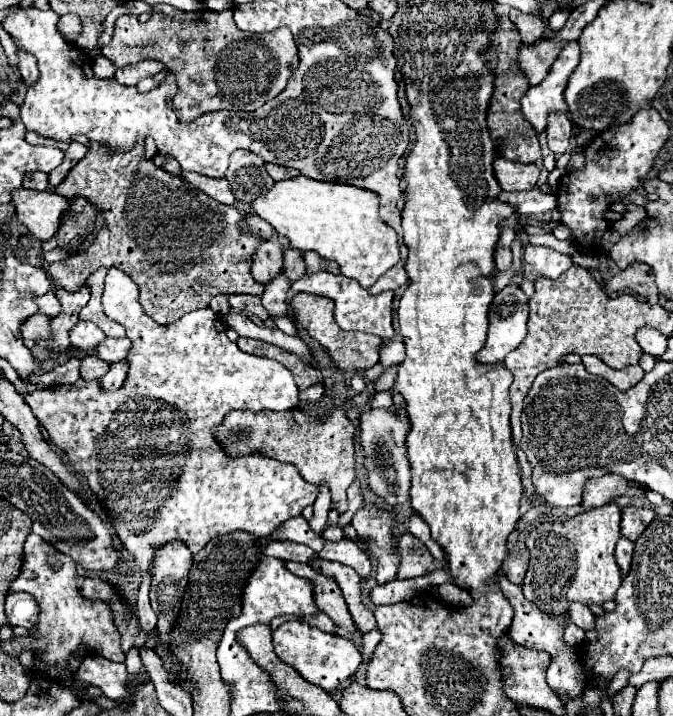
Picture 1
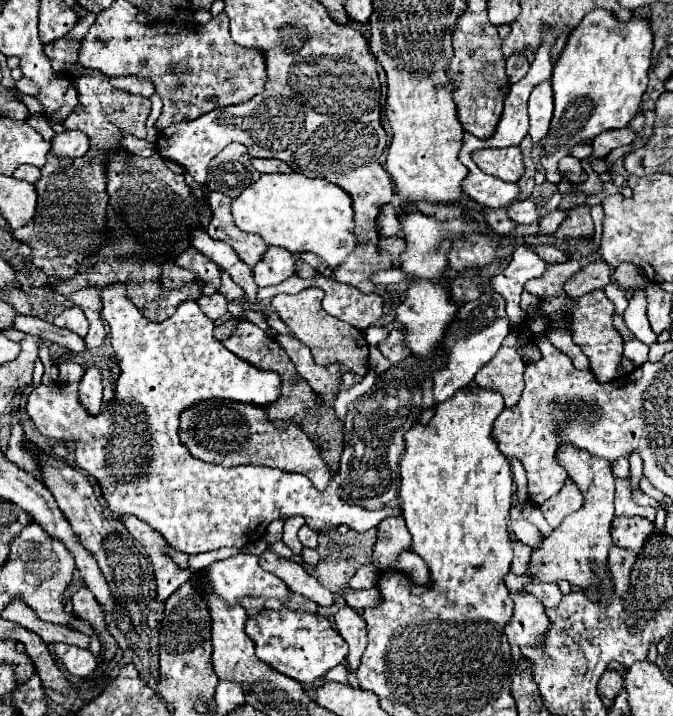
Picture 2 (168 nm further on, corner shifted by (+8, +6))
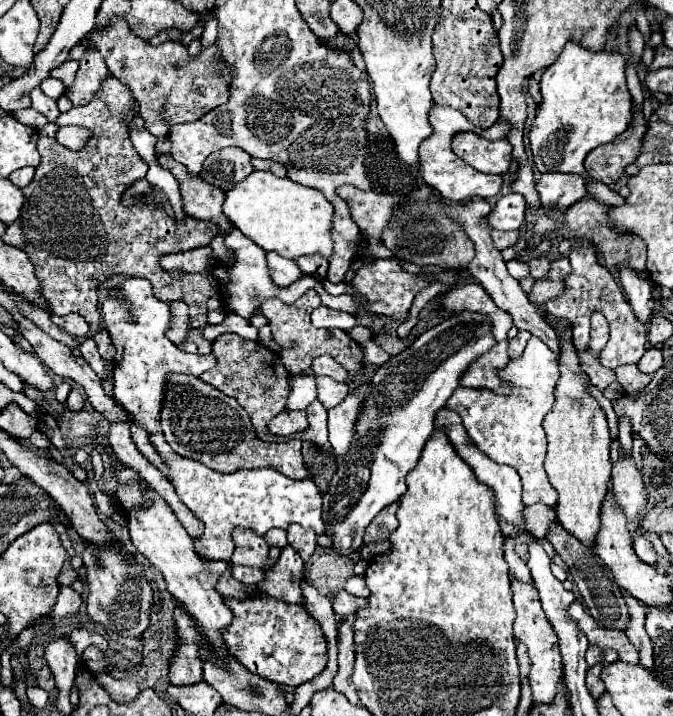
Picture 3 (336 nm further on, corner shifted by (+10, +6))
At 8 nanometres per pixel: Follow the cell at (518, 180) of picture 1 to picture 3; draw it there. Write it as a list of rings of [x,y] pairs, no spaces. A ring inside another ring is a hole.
[[[461,131],[453,137],[451,149],[471,167],[481,173],[497,173],[505,175],[511,163],[511,143],[507,139],[487,141],[477,133]]]

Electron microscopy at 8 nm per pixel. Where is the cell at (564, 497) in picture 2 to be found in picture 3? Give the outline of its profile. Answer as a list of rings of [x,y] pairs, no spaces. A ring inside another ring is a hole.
[[[541,503],[523,507],[521,515],[525,519],[525,531],[529,535],[533,535],[535,539],[543,539],[547,529],[549,529],[549,523],[555,521],[555,509],[553,507],[545,507]]]

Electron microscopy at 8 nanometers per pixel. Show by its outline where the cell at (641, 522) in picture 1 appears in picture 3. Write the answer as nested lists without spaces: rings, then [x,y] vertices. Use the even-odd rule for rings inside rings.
[[[645,537],[635,539],[635,541],[633,541],[633,549],[635,549],[635,553],[637,553],[637,557],[639,557],[641,561],[645,561],[645,563],[649,563],[649,565],[657,563],[657,553],[655,553],[651,541],[647,541]]]

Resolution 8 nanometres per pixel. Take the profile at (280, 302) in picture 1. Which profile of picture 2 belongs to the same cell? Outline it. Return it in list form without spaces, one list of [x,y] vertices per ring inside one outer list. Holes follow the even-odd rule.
[[[269,247],[263,259],[253,267],[255,283],[259,287],[277,285],[295,273],[295,257],[283,247]]]

